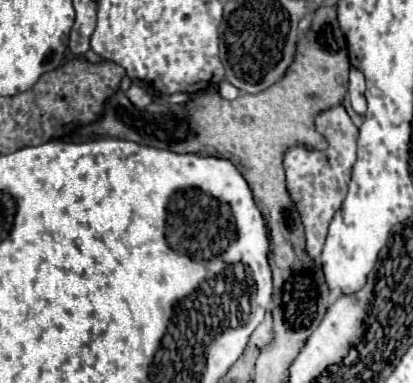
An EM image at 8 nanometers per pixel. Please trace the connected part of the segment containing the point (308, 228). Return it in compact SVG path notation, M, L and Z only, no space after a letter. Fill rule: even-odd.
M344 104L322 110L316 120L316 130L326 138L328 146L324 150L306 150L302 146L292 146L284 154L284 170L286 170L286 188L296 204L296 210L300 214L304 234L306 234L306 254L312 260L320 258L328 226L334 218L334 214L340 210L350 182L350 172L356 162L356 140L358 140L358 128L352 124Z

